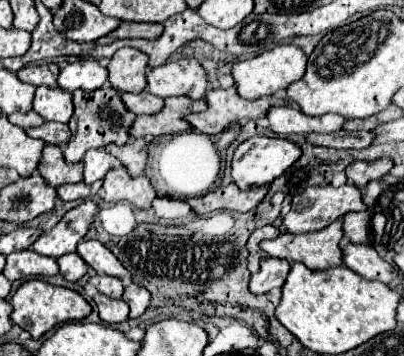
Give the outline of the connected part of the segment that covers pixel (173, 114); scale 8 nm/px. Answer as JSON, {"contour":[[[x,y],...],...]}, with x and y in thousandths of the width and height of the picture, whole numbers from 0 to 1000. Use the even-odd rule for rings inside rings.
{"contour":[[[458,270],[408,275],[408,292],[389,320],[334,331],[334,343],[324,354],[324,382],[359,388],[359,382],[403,382],[403,376],[473,365],[473,354],[463,354],[463,343],[453,331],[458,309],[468,298],[473,298],[473,281]]]}

